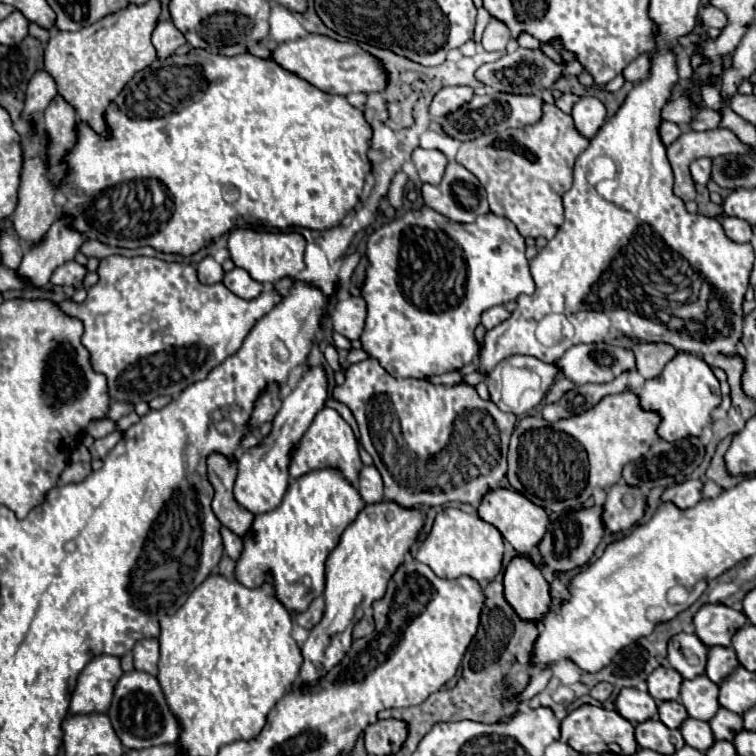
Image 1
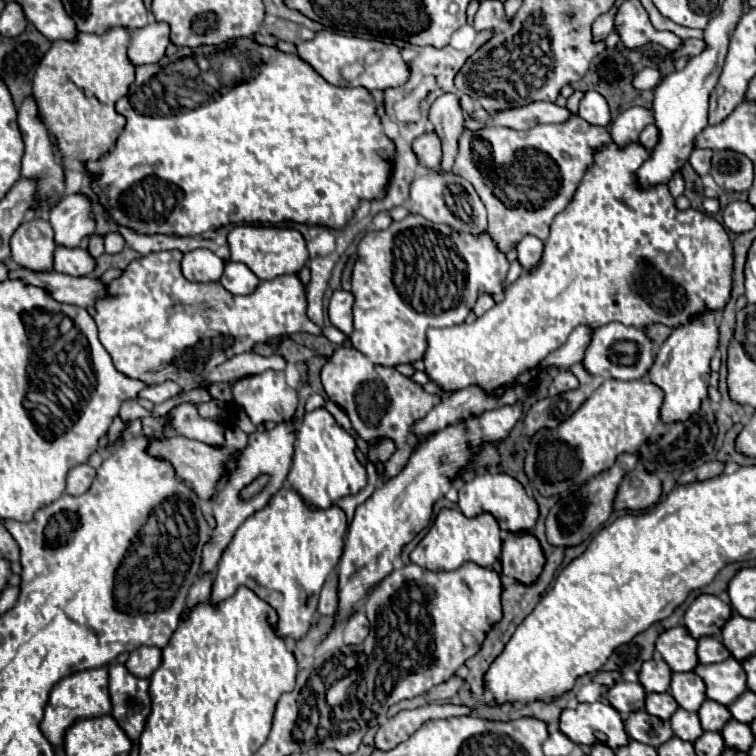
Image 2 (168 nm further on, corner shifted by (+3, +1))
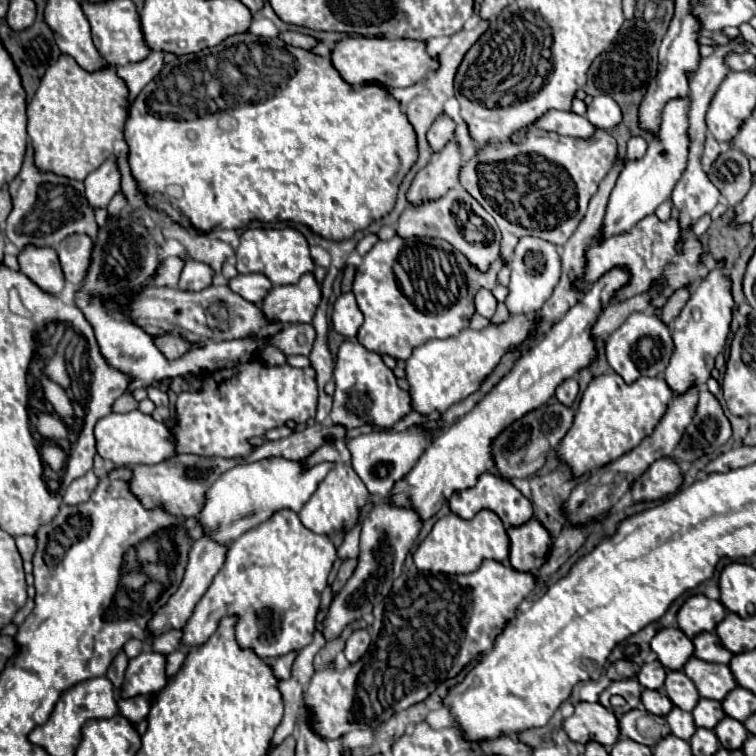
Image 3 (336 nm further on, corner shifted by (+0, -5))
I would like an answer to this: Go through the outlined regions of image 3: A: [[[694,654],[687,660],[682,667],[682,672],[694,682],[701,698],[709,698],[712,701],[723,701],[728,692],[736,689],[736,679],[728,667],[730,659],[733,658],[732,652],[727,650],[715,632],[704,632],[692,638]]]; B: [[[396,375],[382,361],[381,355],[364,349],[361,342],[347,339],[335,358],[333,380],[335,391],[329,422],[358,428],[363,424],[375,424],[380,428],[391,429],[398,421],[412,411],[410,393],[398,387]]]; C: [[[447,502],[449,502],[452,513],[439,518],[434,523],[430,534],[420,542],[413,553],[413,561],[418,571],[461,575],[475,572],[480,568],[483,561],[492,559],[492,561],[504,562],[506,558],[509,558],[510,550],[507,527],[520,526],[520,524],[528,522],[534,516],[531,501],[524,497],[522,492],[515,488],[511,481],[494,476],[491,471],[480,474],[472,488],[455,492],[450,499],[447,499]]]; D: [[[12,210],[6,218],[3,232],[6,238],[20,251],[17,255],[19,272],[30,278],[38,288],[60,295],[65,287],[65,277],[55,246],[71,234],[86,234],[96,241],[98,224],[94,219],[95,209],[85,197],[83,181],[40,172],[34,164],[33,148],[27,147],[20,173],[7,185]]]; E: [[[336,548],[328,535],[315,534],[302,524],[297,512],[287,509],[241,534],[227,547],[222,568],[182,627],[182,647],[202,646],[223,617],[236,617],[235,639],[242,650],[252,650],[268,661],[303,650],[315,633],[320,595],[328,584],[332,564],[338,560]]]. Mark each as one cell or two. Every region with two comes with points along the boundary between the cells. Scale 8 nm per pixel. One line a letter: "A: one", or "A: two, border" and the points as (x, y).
A: two, border (693, 655), (705, 661), (725, 663), (727, 665)
B: one
C: two, border (452, 513), (464, 519), (469, 519), (480, 509), (490, 509), (506, 527)
D: two, border (54, 249), (50, 246), (26, 245), (20, 251)
E: one

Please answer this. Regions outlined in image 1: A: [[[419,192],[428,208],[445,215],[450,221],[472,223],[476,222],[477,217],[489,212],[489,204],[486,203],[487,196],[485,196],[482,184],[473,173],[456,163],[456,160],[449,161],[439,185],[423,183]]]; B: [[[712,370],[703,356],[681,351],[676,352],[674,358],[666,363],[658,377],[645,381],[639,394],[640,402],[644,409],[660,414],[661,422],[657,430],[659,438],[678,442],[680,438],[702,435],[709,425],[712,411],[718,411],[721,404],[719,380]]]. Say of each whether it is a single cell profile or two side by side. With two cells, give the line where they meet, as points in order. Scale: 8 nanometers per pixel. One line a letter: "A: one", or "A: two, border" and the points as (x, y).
A: one
B: one

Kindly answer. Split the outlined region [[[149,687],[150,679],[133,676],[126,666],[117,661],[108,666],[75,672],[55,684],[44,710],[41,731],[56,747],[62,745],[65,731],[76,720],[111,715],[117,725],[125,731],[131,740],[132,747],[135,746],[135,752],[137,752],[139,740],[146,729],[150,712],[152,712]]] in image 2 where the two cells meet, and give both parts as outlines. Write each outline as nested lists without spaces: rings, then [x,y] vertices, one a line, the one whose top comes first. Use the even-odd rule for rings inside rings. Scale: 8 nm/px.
[[[112,662],[108,665],[109,669],[109,694],[112,705],[112,712],[110,715],[117,722],[117,725],[125,731],[125,734],[131,740],[132,747],[135,746],[135,752],[137,752],[137,746],[139,746],[139,740],[142,733],[146,729],[147,720],[149,719],[150,712],[152,712],[151,695],[149,694],[150,679],[137,678],[133,676],[126,666]]]
[[[108,666],[75,672],[55,684],[44,710],[43,721],[41,721],[41,731],[54,747],[62,745],[65,731],[76,720],[110,715],[112,705],[108,685]]]

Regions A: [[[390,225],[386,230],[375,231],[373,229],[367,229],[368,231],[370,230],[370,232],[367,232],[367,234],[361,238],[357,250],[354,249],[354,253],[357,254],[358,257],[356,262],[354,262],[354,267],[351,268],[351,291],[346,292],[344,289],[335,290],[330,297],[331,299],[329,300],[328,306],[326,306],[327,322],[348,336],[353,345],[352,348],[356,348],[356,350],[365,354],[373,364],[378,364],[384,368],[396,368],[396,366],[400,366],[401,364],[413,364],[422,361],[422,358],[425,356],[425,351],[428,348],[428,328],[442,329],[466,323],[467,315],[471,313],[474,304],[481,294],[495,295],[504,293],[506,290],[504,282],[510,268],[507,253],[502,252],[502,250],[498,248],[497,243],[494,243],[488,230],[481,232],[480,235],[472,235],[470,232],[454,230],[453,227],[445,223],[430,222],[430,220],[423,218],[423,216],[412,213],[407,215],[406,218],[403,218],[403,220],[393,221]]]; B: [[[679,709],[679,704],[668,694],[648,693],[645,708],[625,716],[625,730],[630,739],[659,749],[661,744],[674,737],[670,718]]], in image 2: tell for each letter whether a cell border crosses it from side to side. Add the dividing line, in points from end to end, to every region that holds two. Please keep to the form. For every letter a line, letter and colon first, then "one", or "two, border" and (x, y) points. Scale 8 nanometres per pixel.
A: two, border (351, 291), (354, 299), (351, 309), (353, 329), (348, 336)
B: two, border (643, 709), (660, 719), (667, 719), (669, 721)

